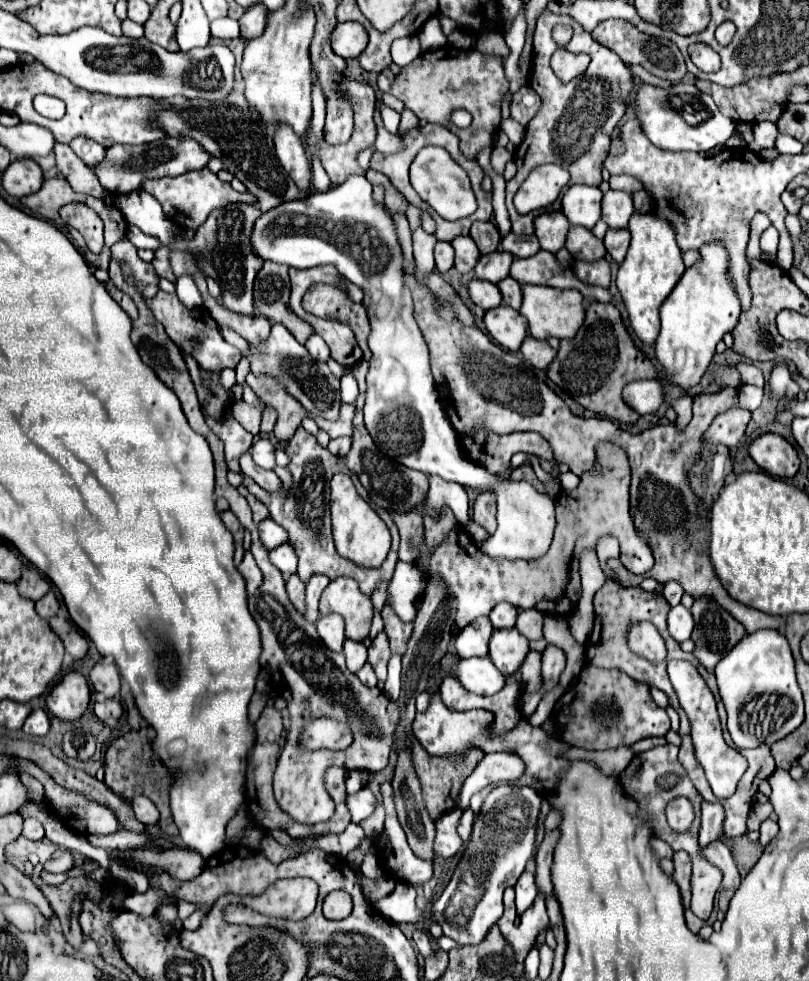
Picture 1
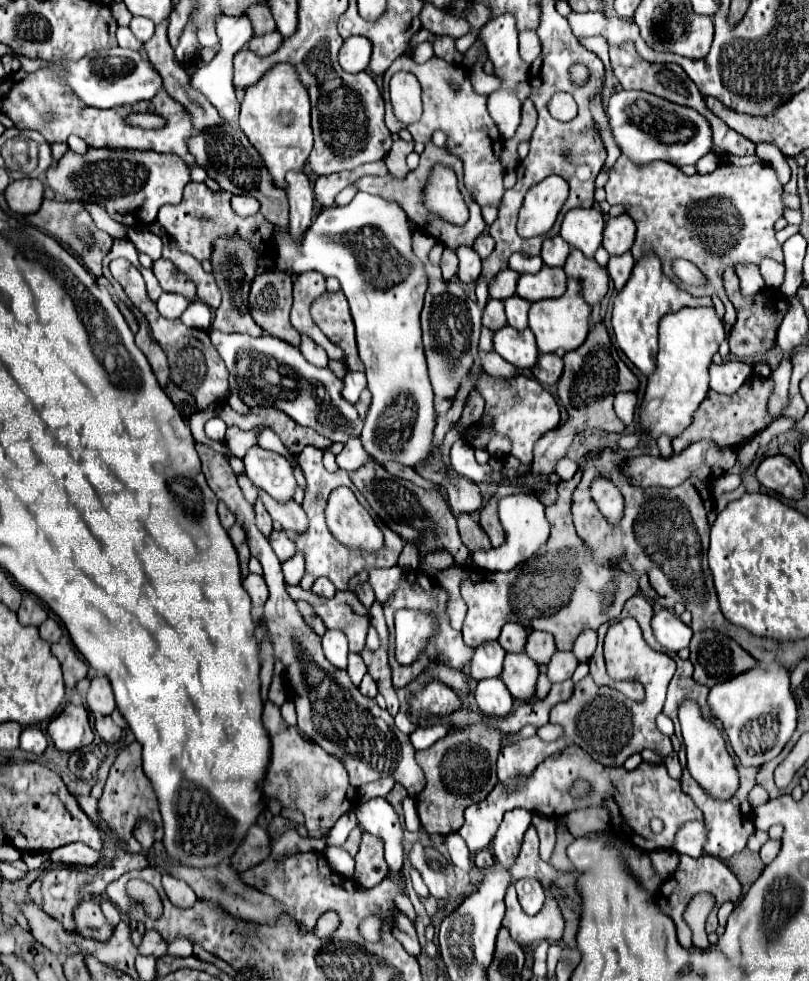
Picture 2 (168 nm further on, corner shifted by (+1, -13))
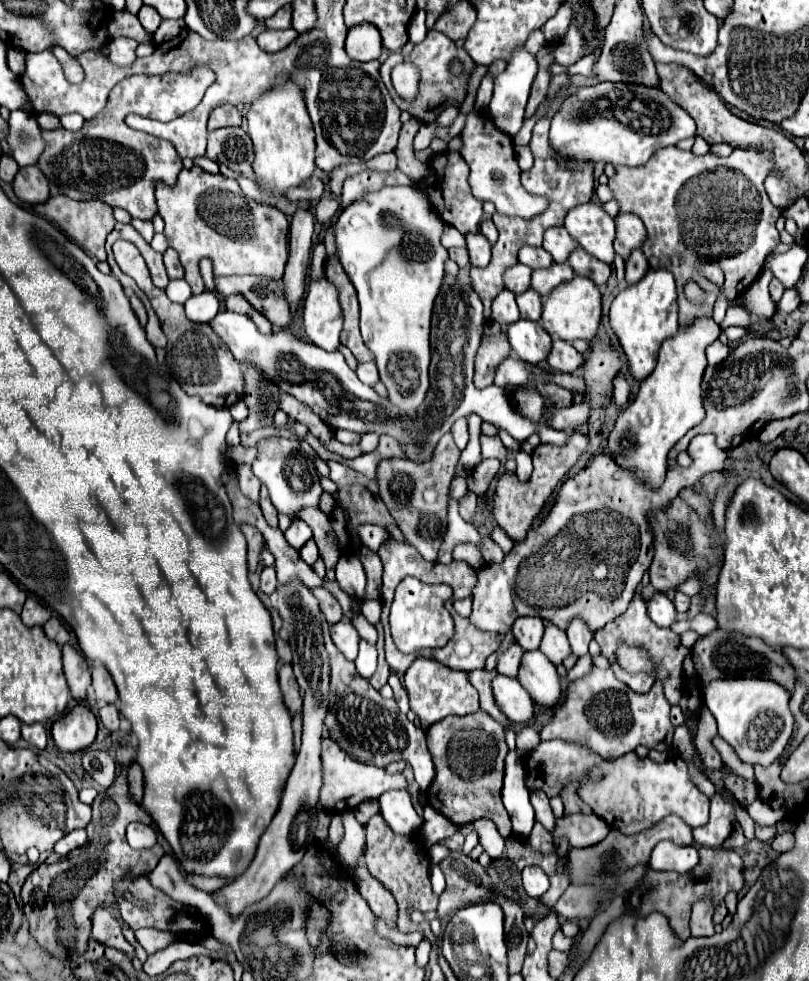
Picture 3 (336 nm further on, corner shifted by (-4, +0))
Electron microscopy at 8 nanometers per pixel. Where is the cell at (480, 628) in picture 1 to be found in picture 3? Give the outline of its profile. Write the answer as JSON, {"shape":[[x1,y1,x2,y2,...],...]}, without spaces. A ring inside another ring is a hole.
{"shape":[[514,642,510,648,506,648,506,650,498,656,496,672,498,672,498,674,504,674,504,676,516,676,522,654,524,654,524,650]]}

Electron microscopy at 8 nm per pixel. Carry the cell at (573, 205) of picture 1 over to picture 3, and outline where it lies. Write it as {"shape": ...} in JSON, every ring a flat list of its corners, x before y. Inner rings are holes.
{"shape":[[586,202,566,216,566,230,568,234,592,256,598,260,612,264,614,258,614,220,606,214,602,204,598,202]]}

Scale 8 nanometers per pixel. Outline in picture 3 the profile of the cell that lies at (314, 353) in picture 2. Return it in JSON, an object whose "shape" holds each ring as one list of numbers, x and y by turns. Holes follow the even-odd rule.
{"shape":[[326,278,310,282,308,296,304,300,304,332,308,340,332,352,340,344,340,330,342,310,336,288]]}

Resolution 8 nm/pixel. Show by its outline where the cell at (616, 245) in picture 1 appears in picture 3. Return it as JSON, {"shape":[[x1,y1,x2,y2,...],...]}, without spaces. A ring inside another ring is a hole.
{"shape":[[640,248,632,250,630,256,628,256,628,260,626,260,626,282,628,282,628,284,636,284,636,282,644,276,644,272,646,272,648,268,650,268,650,264,648,264,648,260,644,258,642,250,640,250]]}

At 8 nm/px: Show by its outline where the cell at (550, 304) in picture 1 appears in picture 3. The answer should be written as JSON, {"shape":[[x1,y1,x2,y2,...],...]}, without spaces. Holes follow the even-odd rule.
{"shape":[[574,276,570,282,556,286,548,296,542,298,542,326,552,336,552,340,566,340,572,342,576,338,590,342,600,326,602,316,602,304,600,304,600,292,596,284,588,278]]}

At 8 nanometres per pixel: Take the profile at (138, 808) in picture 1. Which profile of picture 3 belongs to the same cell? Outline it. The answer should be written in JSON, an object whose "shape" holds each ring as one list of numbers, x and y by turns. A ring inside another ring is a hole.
{"shape":[[142,822,128,824,126,836,128,836,128,844,132,848,136,848,136,850,140,850,140,848,152,848,156,844,156,830,152,826,142,824]]}

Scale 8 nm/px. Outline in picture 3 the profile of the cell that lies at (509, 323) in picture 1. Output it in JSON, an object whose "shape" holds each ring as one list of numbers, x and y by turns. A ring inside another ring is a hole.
{"shape":[[518,320,506,326,506,336,510,342,512,352,530,364,540,364,546,360,550,348,552,348,552,338,548,332,544,332,540,322,530,322,530,320]]}

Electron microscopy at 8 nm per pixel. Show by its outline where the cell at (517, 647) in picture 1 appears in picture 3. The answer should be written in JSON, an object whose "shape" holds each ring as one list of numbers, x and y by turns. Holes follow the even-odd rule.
{"shape":[[540,650,524,652,520,672,516,678,522,684,522,688,528,690,536,704,546,708,556,706,562,694,560,678,556,674,556,666]]}

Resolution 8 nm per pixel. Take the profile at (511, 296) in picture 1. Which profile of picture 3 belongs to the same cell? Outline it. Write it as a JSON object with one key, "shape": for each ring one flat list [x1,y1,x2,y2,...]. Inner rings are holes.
{"shape":[[528,288,526,292,516,296,516,302,518,302,518,308,520,308,520,318,524,318,524,320,540,320,542,300,540,300,540,294,536,290]]}

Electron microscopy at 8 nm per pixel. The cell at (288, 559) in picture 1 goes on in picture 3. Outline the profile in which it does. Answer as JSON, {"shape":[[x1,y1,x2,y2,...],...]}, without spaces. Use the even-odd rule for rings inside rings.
{"shape":[[308,540,306,544,304,544,304,548,300,548,300,556,302,556,302,560,306,562,306,564,314,564,316,562,316,558,318,558,318,548,316,548,316,542,314,540]]}

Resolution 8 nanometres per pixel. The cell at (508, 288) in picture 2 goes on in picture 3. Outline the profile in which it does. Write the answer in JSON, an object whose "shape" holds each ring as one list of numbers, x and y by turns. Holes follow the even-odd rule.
{"shape":[[518,262,512,268,508,268,508,272,504,272,504,286,510,292,520,294,520,292,530,288,530,274,532,274,532,270]]}

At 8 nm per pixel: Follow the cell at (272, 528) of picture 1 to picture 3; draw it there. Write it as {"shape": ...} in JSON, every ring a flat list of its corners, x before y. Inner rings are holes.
{"shape":[[292,520,290,528,284,532,284,536,286,536,286,540,288,540,288,544,290,544,292,548,300,550,300,548,312,538,312,530,310,530,310,526,308,526,306,522,302,522,302,520]]}

